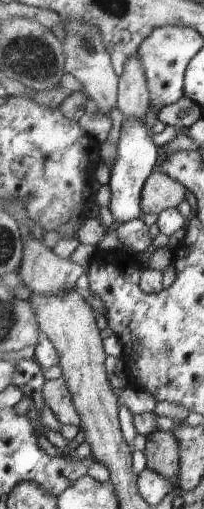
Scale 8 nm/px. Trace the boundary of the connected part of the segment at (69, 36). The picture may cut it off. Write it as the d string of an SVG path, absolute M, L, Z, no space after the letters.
M63 20L66 37L62 43L66 62L64 70L71 73L83 85L82 92L93 101L95 112L109 116L111 110L118 105L119 78L115 73L109 52L103 45L100 31L80 20Z

